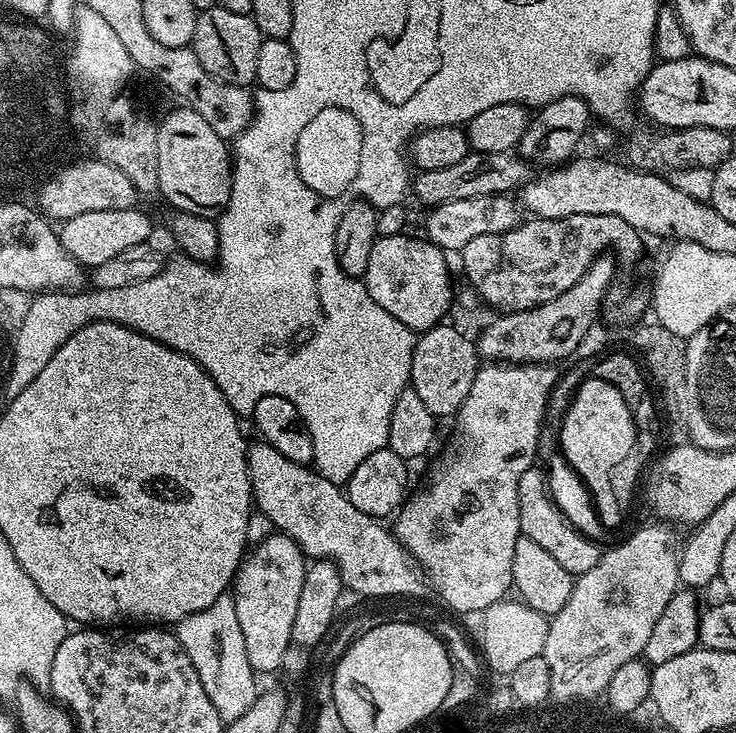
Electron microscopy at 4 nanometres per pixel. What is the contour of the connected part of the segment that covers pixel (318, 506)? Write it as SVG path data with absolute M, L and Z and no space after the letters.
M252 442L248 446L248 477L255 507L262 514L266 514L266 518L270 518L273 529L279 535L289 536L303 550L305 557L312 560L329 560L335 564L349 593L352 591L360 596L416 598L421 595L419 592L426 588L423 568L400 545L395 535L389 529L387 532L377 517L362 514L362 510L358 510L358 506L354 506L354 502L348 500L345 489L322 478L322 474L317 472L315 467L290 462L290 458L286 458L286 454L278 454L274 446L263 442Z

